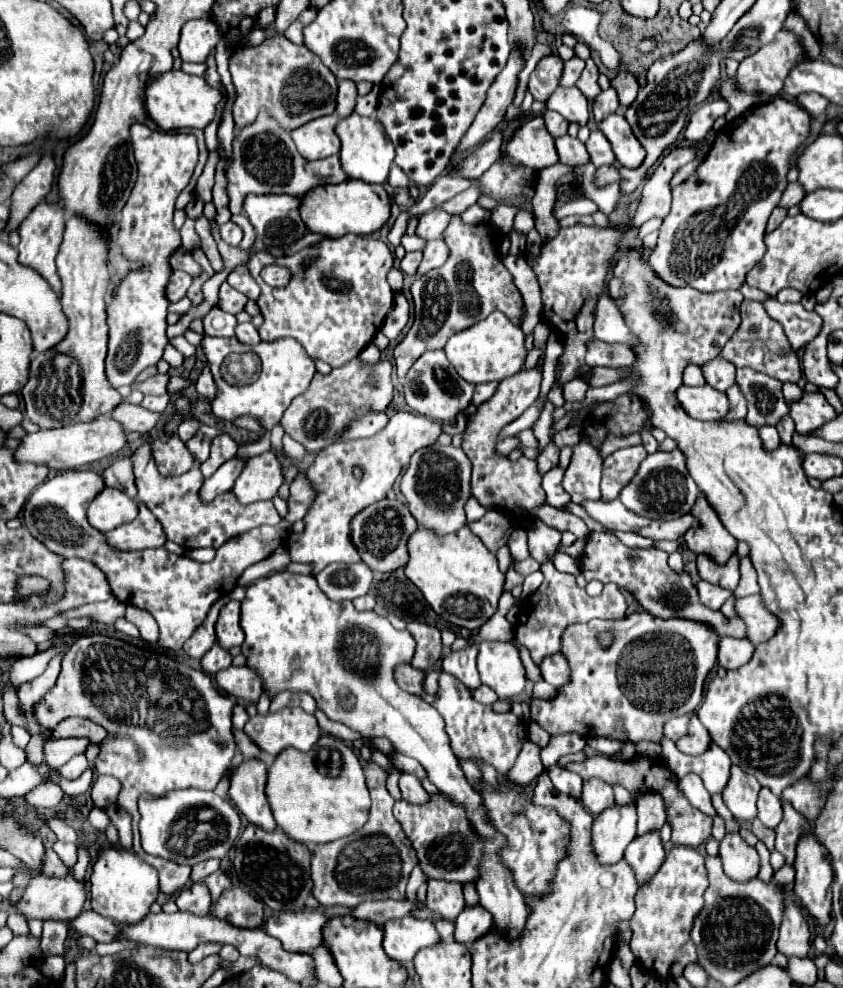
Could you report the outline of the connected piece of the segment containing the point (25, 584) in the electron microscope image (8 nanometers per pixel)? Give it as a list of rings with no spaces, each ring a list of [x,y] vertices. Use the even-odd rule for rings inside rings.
[[[23,577],[19,583],[19,597],[43,594],[50,588],[50,581],[43,577]]]

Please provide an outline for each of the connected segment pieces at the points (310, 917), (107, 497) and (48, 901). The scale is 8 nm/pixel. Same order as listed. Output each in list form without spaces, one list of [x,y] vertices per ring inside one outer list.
[[[283,911],[265,921],[267,935],[281,941],[283,949],[295,953],[311,953],[323,943],[323,927],[329,923],[321,911]]]
[[[105,487],[103,491],[99,491],[87,509],[89,523],[99,531],[115,529],[127,521],[133,521],[135,517],[137,517],[135,501],[113,487]]]
[[[73,873],[67,877],[33,877],[25,887],[23,897],[15,905],[15,913],[25,921],[71,921],[85,905],[87,887],[75,881]]]

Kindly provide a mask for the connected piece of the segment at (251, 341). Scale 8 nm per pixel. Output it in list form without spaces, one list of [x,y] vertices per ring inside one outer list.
[[[251,323],[237,325],[237,331],[235,333],[237,333],[237,339],[241,343],[245,343],[245,345],[257,345],[257,343],[261,343],[261,337],[259,337],[257,329]]]

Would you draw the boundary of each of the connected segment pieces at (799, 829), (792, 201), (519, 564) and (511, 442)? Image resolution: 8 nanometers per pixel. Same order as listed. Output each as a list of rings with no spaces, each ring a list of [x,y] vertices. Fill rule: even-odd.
[[[787,805],[783,807],[783,819],[775,827],[775,833],[777,833],[775,849],[787,857],[789,865],[793,865],[793,861],[795,861],[795,845],[797,845],[799,837],[803,833],[807,833],[809,829],[811,829],[811,825],[807,823],[805,817],[797,817],[795,809],[791,809]]]
[[[789,183],[787,185],[787,189],[785,189],[785,193],[783,193],[783,197],[781,197],[781,207],[793,207],[793,205],[799,205],[801,201],[803,201],[803,197],[805,197],[807,193],[805,193],[805,189],[803,189],[803,185],[801,183]]]
[[[525,559],[525,561],[513,561],[513,569],[519,573],[519,575],[523,575],[523,577],[527,577],[529,573],[533,573],[533,571],[537,571],[539,569],[539,563],[535,561],[535,559]]]
[[[511,436],[499,442],[496,449],[499,454],[507,456],[519,445],[521,445],[521,441],[516,436]]]

